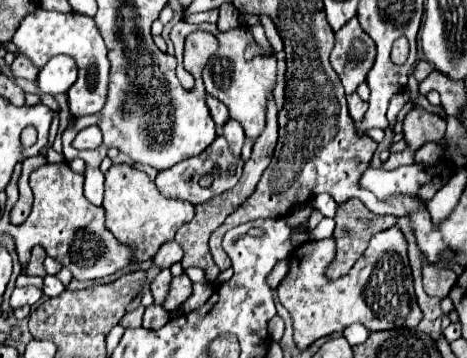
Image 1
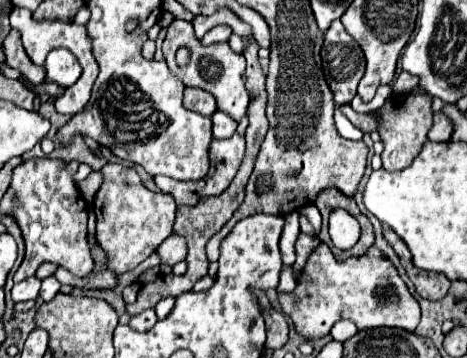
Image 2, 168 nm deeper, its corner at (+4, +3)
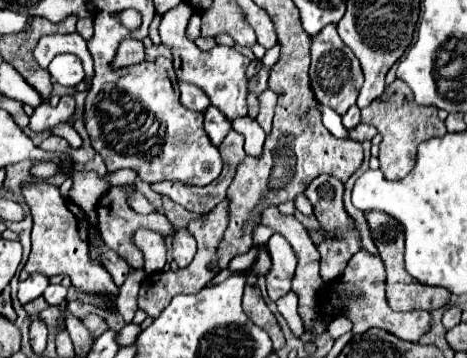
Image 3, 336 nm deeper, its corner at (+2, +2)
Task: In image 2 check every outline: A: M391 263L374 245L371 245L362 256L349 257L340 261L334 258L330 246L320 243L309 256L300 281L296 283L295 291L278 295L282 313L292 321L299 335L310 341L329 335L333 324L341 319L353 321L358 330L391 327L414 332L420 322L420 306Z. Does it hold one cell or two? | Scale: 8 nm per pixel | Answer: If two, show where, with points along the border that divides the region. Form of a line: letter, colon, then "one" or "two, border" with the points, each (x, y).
A: one

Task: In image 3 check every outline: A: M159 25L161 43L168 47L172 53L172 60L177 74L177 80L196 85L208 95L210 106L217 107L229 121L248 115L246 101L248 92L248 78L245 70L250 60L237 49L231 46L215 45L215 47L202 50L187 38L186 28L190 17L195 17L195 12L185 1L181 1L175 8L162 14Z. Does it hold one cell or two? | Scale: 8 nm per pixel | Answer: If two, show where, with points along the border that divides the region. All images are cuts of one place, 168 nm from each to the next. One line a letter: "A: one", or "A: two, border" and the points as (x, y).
A: one

